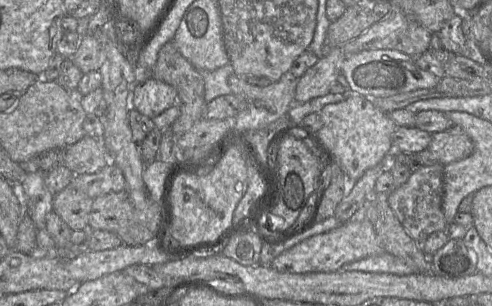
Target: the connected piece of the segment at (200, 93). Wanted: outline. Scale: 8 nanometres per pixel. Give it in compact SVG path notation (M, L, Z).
M167 42L159 51L155 66L151 69L151 76L173 86L178 93L177 104L180 107L180 116L171 125L171 130L177 137L181 137L192 126L204 118L205 101L204 79L200 72L178 51L175 43Z

